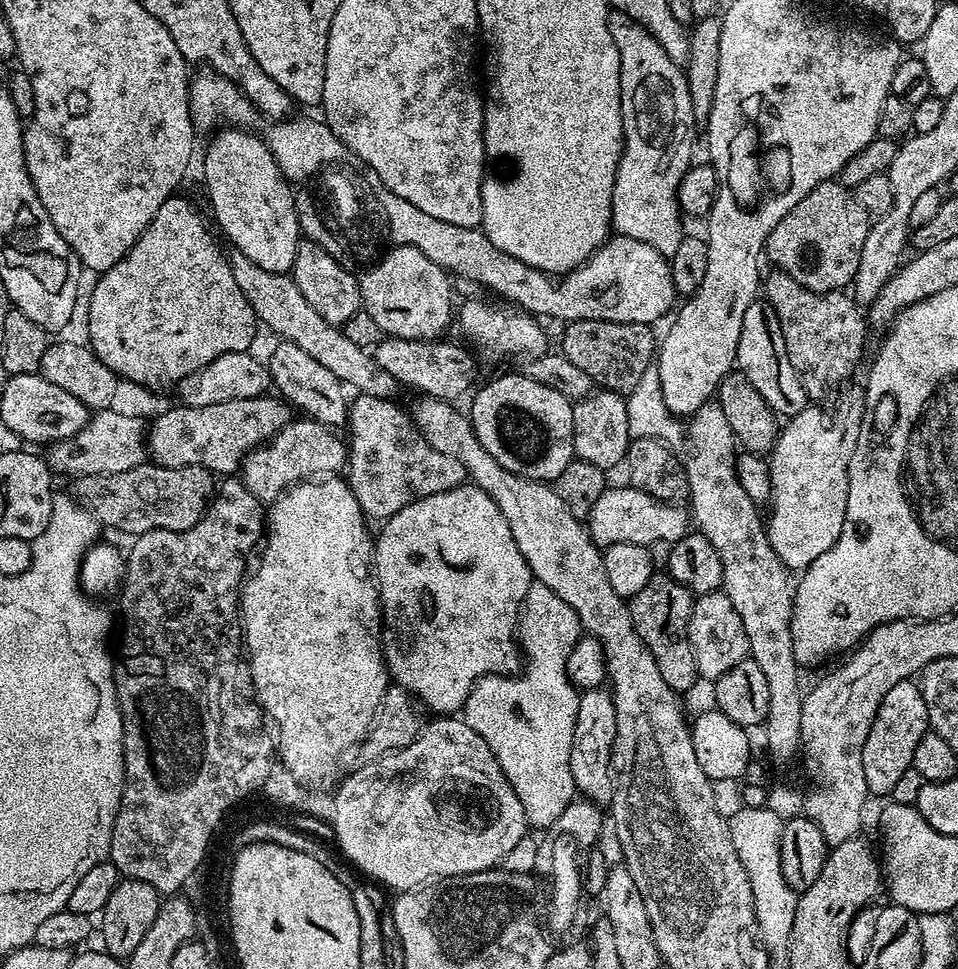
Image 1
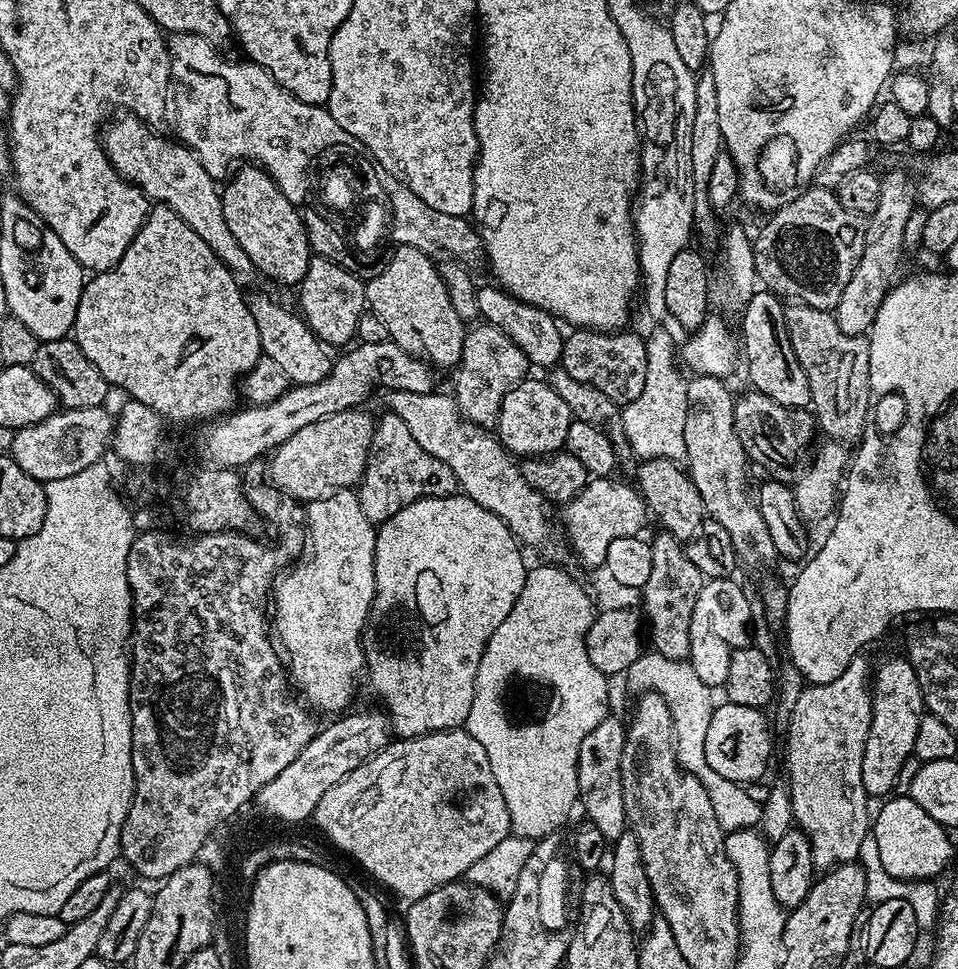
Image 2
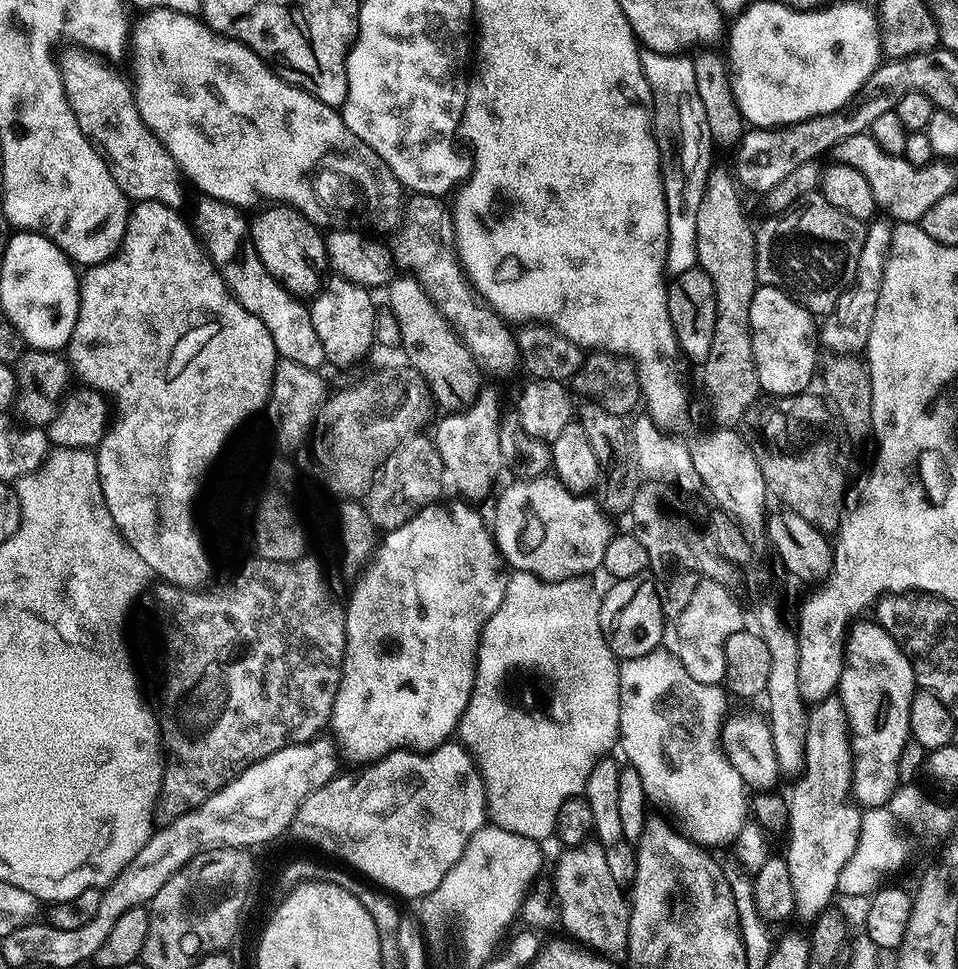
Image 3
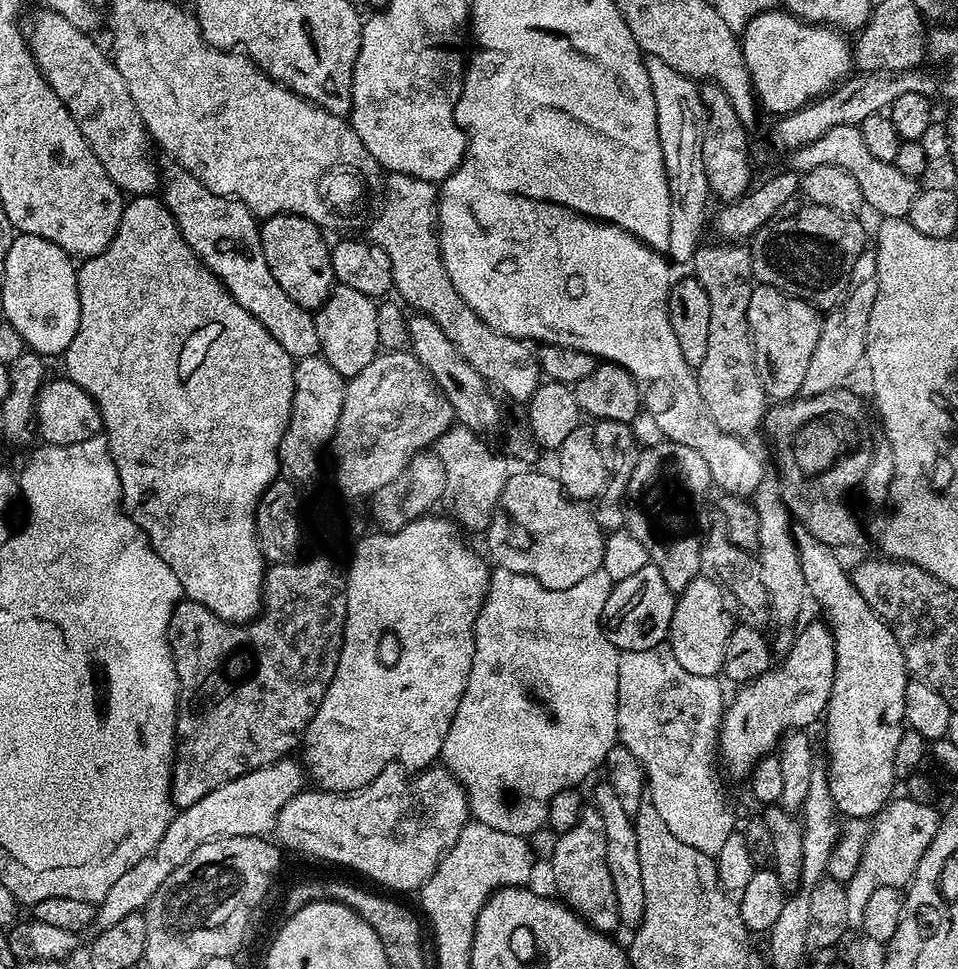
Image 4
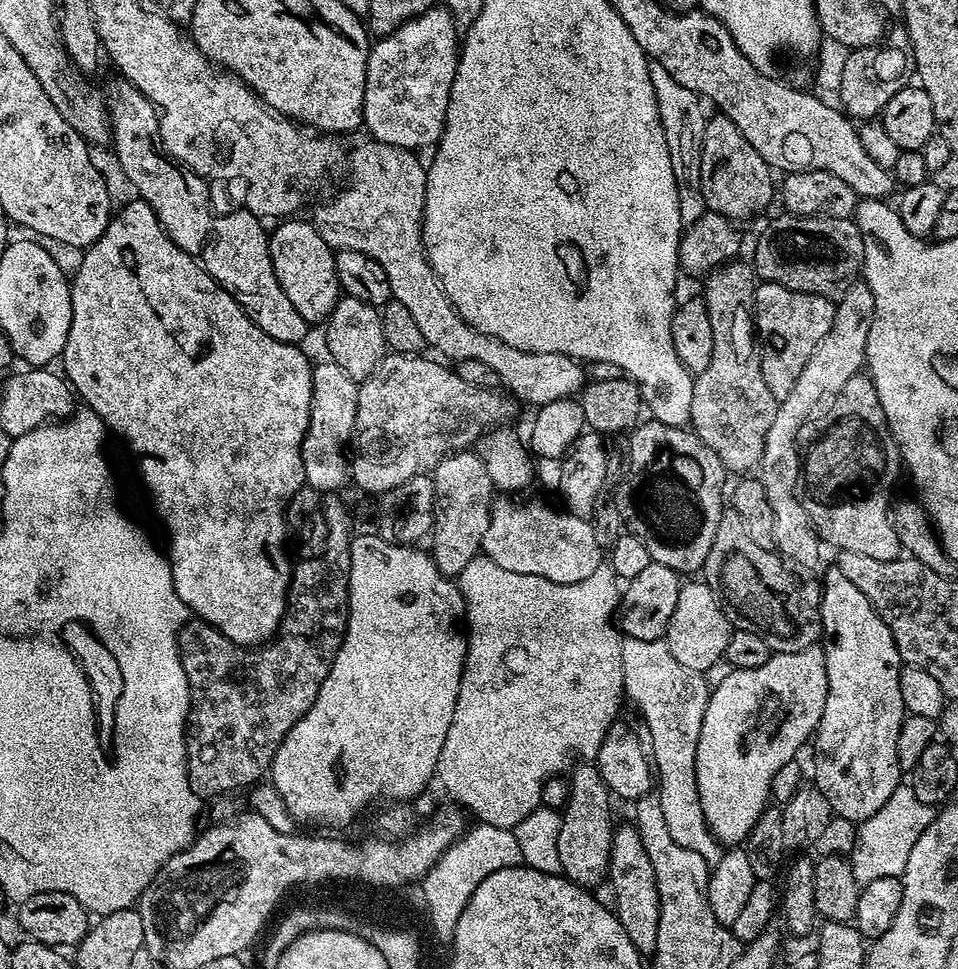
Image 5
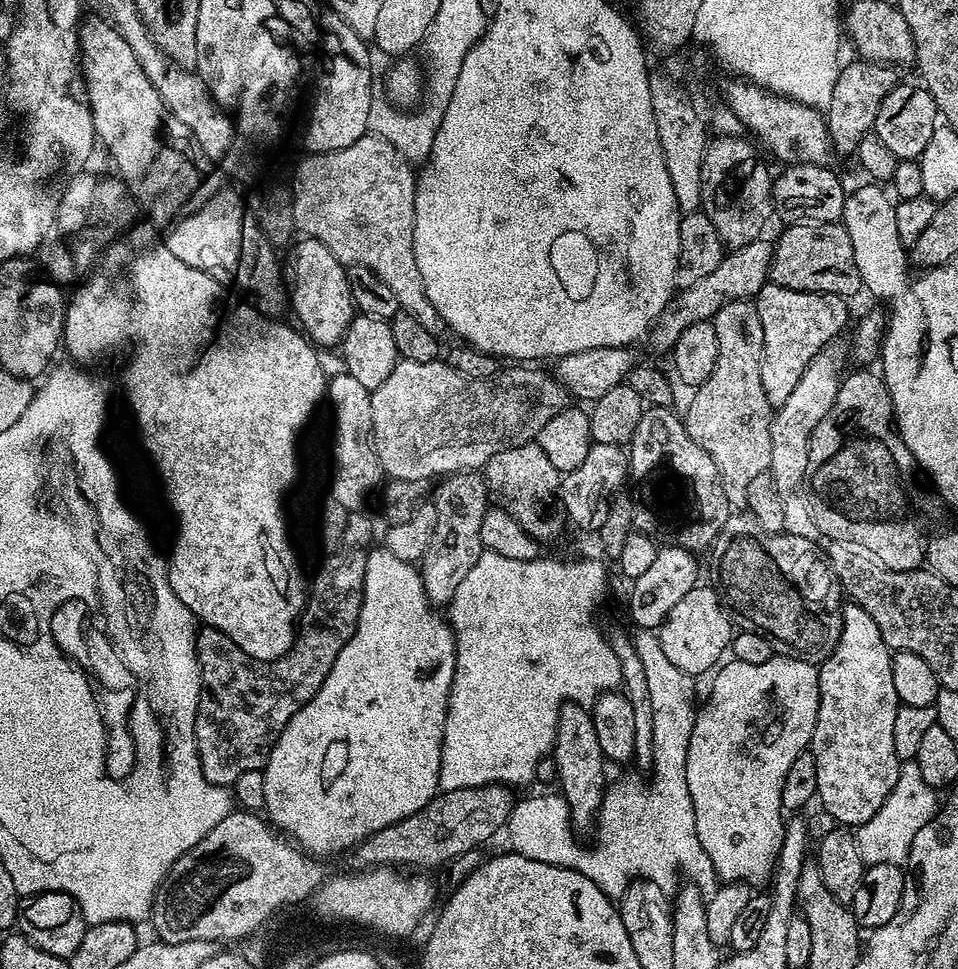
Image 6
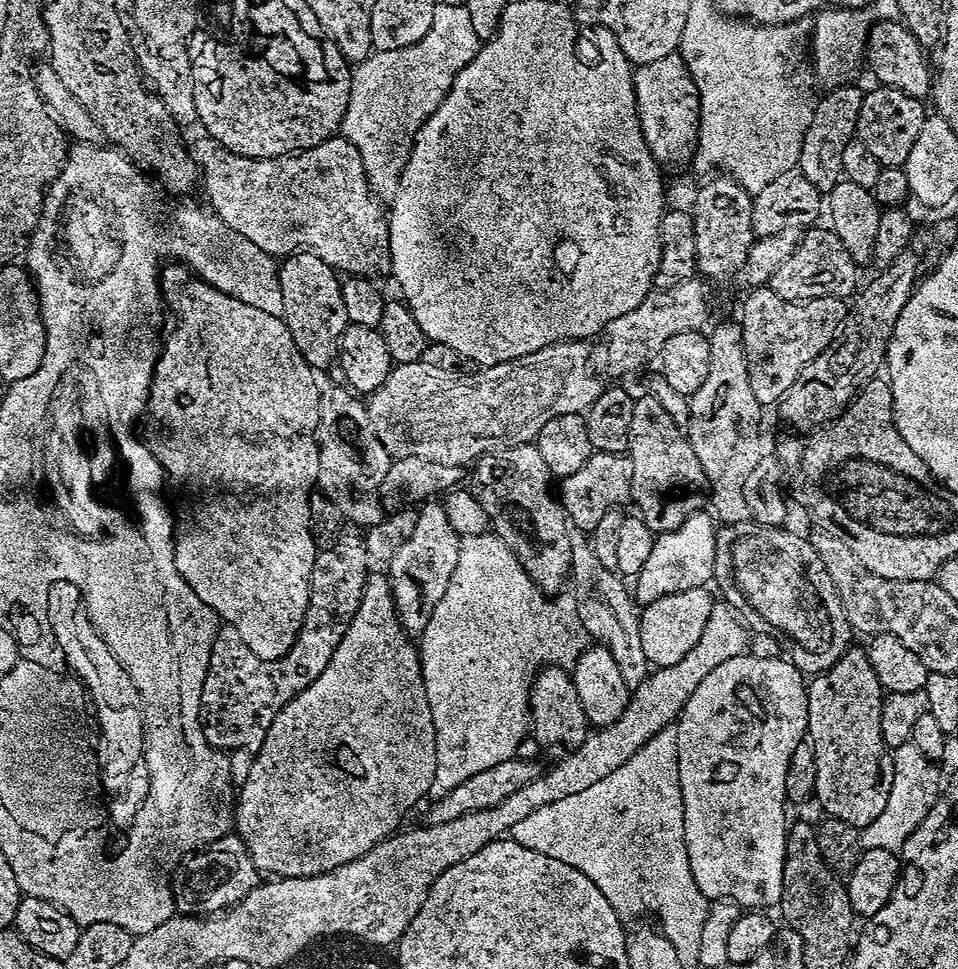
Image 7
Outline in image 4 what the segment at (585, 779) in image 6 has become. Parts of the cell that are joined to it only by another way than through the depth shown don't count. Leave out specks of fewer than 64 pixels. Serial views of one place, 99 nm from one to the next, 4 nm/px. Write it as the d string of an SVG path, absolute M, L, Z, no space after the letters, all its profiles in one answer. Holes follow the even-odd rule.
M588 806L588 809L564 833L556 836L556 845L552 848L550 863L552 863L552 880L560 891L559 899L573 912L579 914L589 928L612 934L615 933L615 928L621 927L618 898L614 898L614 878L610 878L610 866L606 866L606 826L602 822L602 814L598 814L595 806Z

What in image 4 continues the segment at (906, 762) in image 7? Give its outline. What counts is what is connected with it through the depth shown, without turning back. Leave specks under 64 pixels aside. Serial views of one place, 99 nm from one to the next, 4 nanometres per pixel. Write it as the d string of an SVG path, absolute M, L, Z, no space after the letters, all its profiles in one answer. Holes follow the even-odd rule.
M909 798L893 799L884 805L881 812L876 813L871 825L871 835L864 843L860 865L846 883L846 902L850 902L848 911L848 927L856 930L864 923L864 907L866 901L874 895L874 890L882 890L882 886L894 886L904 890L912 883L912 877L918 870L918 862L922 862L922 854L934 842L934 834L940 828L941 813L932 804L912 801Z

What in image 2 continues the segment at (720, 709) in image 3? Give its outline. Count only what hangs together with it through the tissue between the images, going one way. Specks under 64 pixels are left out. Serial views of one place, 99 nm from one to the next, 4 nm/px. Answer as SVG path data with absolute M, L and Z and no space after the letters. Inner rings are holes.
M655 650L645 651L630 666L626 673L628 684L637 688L637 693L657 692L670 710L672 719L672 735L676 746L676 761L686 772L698 777L706 794L710 798L710 806L714 806L714 818L718 818L718 826L725 833L737 832L743 828L756 828L760 823L760 804L746 795L743 786L722 778L722 774L714 774L706 762L706 726L710 726L714 707L713 693L694 674L692 665L687 660L675 660L658 654Z

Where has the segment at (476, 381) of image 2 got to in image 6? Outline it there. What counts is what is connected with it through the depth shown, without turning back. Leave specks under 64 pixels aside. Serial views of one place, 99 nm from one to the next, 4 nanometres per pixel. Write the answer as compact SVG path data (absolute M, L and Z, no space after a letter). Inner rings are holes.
M476 470L454 472L437 484L440 485L436 488L436 500L440 505L434 508L430 542L422 561L422 575L428 599L433 605L444 606L454 598L458 582L462 582L469 564L478 562L482 551L480 527L484 513L490 507L490 493L483 475Z

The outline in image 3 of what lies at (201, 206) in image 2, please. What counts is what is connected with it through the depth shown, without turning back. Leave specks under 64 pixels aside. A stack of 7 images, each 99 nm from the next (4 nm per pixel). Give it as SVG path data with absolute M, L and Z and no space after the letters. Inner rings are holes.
M87 50L74 51L58 56L66 98L82 134L86 134L88 141L107 160L114 182L118 182L129 201L153 200L177 210L183 209L185 181L182 171L166 146L162 146L146 122L142 122L131 83L125 77L123 80L112 69L115 67L101 57Z

